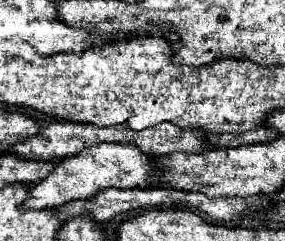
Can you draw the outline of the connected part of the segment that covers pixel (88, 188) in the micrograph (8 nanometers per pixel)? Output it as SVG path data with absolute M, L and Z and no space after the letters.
M96 144L84 148L76 156L62 158L56 168L38 184L30 188L28 198L22 202L20 208L28 210L44 210L56 208L70 200L88 200L96 196L104 188L150 188L158 186L160 170L152 168L154 160L140 152L140 148L132 148L130 144Z

